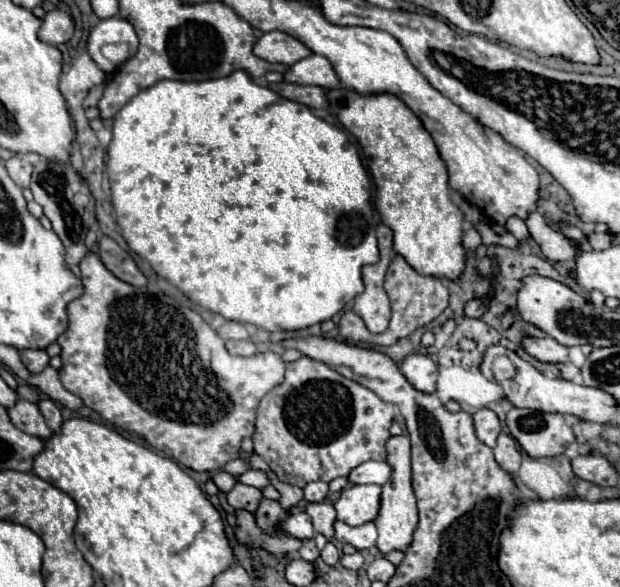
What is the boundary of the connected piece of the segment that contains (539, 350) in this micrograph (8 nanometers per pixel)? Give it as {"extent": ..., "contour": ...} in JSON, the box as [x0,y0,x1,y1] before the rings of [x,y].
{"extent":[522,336,570,364],"contour":[[[526,336],[522,346],[530,356],[534,356],[536,360],[546,362],[546,364],[564,364],[570,360],[568,348],[550,336],[546,336],[546,338],[528,338]]]}

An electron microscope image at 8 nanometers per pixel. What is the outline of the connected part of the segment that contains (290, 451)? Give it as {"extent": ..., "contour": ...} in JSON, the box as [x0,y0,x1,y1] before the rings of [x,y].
{"extent":[254,356,394,488],"contour":[[[300,356],[286,364],[282,384],[274,386],[258,406],[258,424],[254,430],[254,452],[260,454],[270,470],[286,484],[304,488],[308,482],[330,482],[338,476],[348,476],[356,466],[368,460],[386,458],[386,442],[390,438],[390,424],[394,420],[394,404],[380,400],[370,388],[344,378],[328,364]]]}

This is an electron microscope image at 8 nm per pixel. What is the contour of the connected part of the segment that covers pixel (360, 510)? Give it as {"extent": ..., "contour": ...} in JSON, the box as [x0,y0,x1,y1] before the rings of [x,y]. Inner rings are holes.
{"extent":[334,484,382,526],"contour":[[[360,484],[346,488],[334,504],[338,520],[350,526],[372,522],[380,510],[380,492],[382,490],[376,484]]]}

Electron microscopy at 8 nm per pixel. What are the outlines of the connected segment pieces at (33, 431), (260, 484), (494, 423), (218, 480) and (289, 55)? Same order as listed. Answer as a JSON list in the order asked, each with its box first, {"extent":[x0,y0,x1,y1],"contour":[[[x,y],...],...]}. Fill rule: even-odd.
[{"extent":[8,400,52,440],"contour":[[[18,400],[16,406],[12,410],[8,410],[8,416],[16,428],[20,428],[22,432],[26,432],[30,436],[36,436],[42,440],[48,440],[52,436],[52,430],[46,426],[44,416],[40,414],[38,406],[32,402]]]},{"extent":[240,470,270,490],"contour":[[[248,470],[248,472],[244,472],[240,476],[240,482],[262,490],[262,488],[266,488],[270,484],[270,478],[268,478],[268,474],[264,470]]]},{"extent":[474,410,500,448],"contour":[[[480,410],[474,414],[474,428],[476,428],[476,436],[488,444],[490,448],[496,446],[496,438],[500,434],[500,422],[498,416],[492,410]]]},{"extent":[214,470,236,492],"contour":[[[218,470],[216,474],[214,474],[214,484],[222,490],[222,492],[228,492],[228,490],[232,490],[232,486],[236,484],[236,478],[232,476],[232,474],[228,474],[228,472],[224,472],[224,470]]]},{"extent":[254,32,312,64],"contour":[[[266,32],[254,44],[254,54],[268,62],[282,62],[282,64],[296,64],[298,60],[310,56],[312,52],[296,38],[284,32]]]}]

